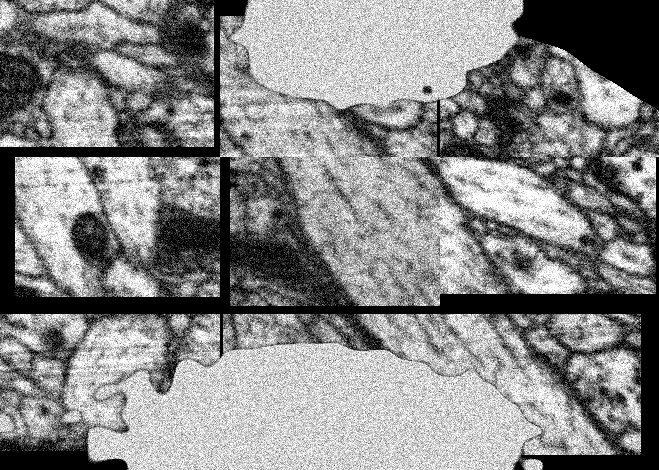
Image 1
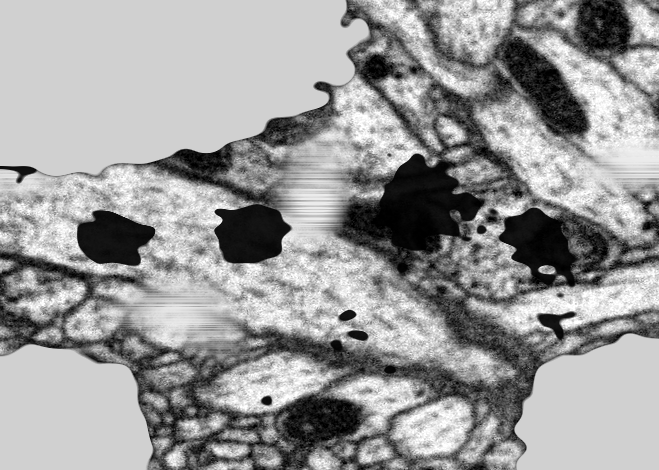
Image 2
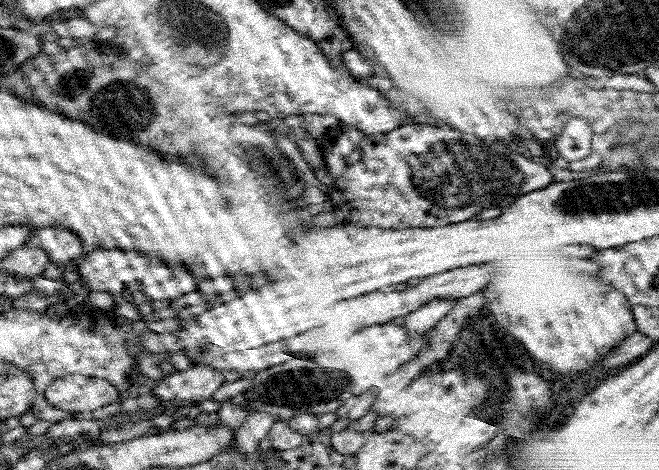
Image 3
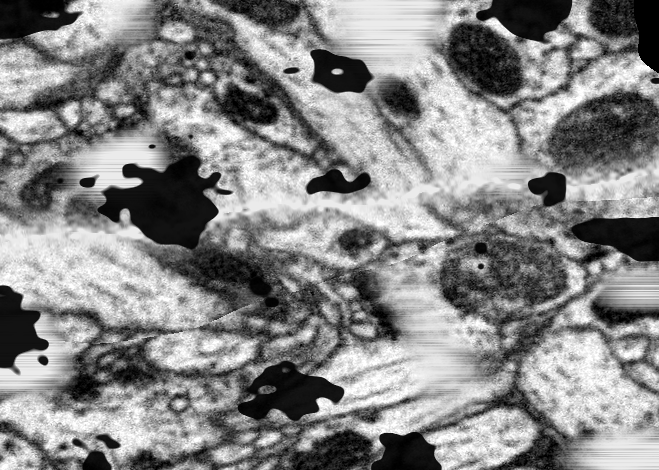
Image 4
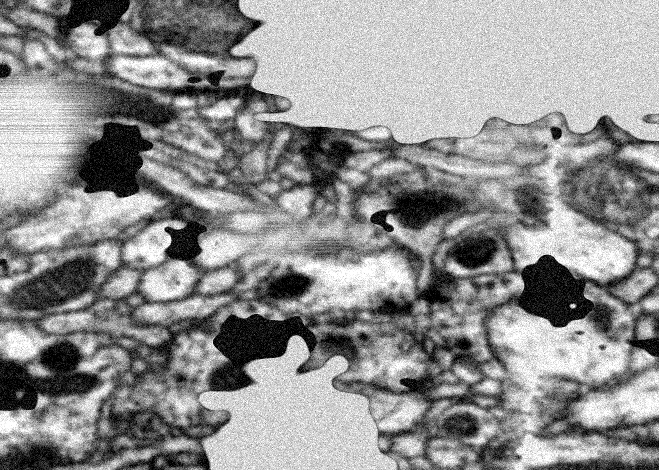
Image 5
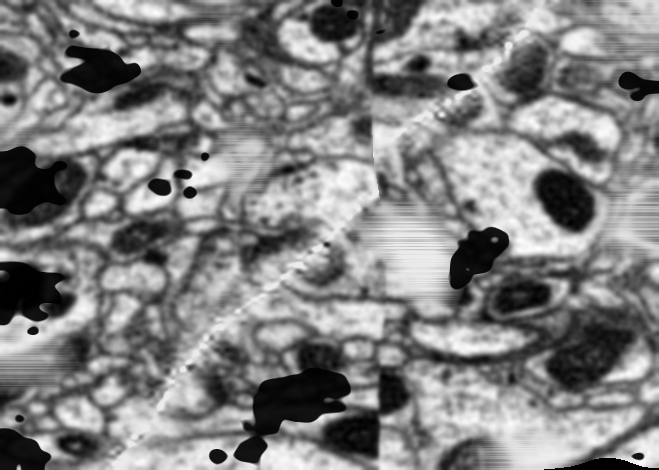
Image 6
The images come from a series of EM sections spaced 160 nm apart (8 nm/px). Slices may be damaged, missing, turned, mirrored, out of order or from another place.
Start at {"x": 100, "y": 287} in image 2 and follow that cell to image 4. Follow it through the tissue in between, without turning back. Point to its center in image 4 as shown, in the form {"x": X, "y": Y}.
{"x": 79, "y": 331}

